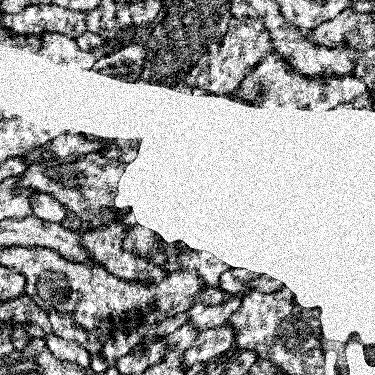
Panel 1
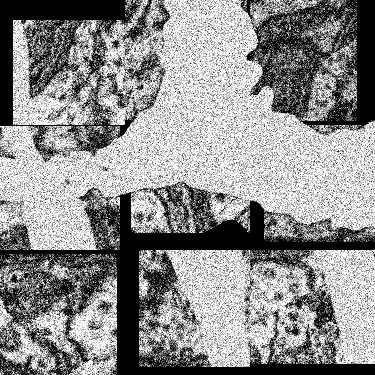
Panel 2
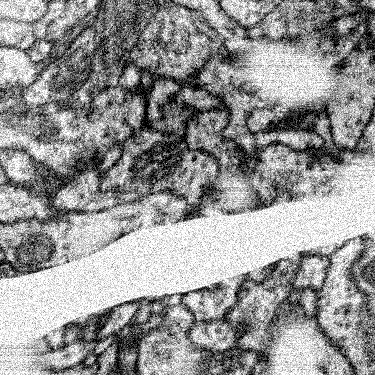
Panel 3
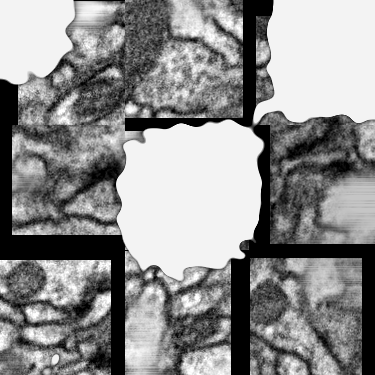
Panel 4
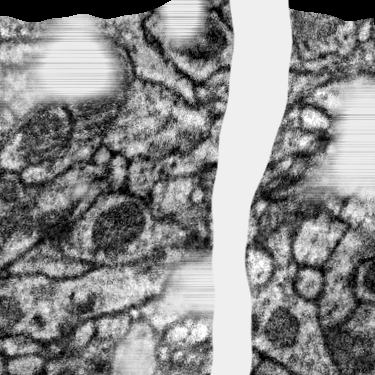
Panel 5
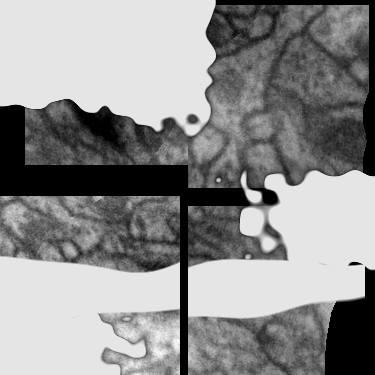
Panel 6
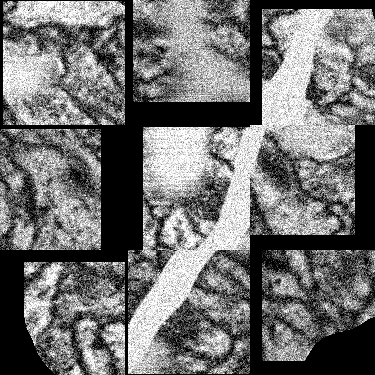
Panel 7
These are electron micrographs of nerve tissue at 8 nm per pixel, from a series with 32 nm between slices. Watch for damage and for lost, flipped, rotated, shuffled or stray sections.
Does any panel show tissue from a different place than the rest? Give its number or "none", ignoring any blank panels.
2

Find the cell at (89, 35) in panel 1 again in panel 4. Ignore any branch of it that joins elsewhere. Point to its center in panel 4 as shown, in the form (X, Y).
(61, 74)

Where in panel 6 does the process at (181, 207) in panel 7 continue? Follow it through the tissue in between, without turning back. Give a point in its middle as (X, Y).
(85, 231)

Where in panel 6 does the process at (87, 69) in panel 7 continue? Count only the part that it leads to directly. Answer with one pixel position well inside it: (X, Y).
(244, 245)

